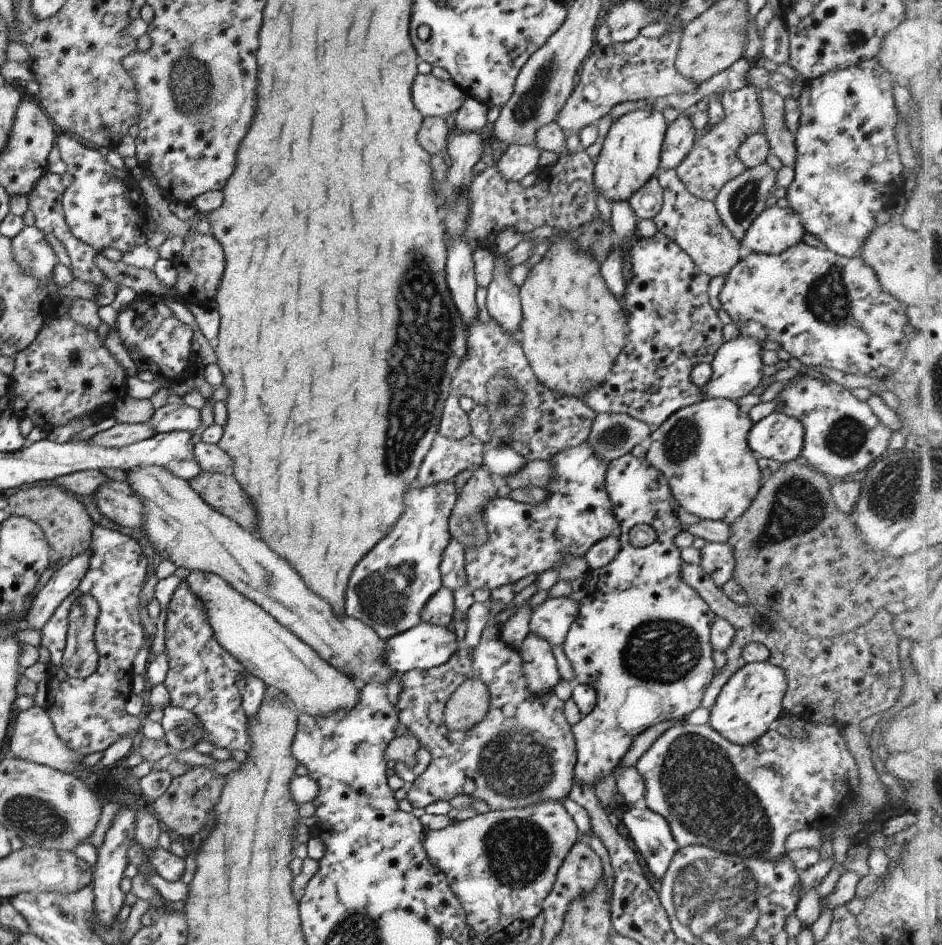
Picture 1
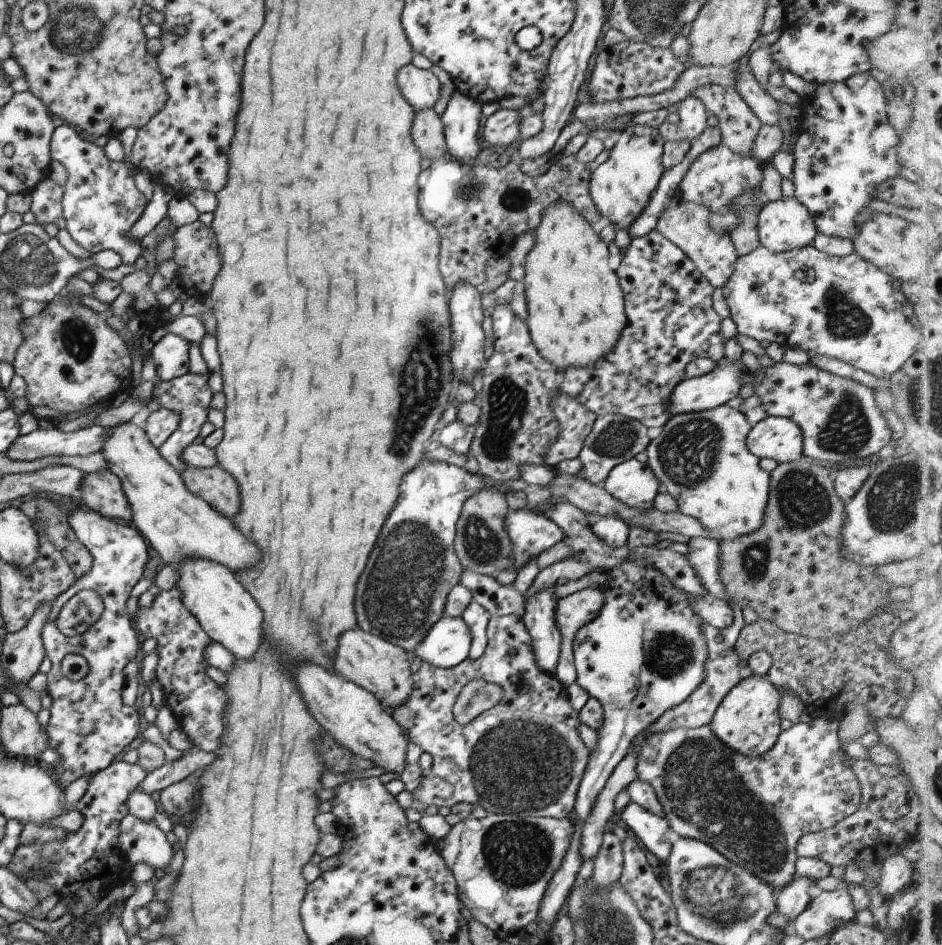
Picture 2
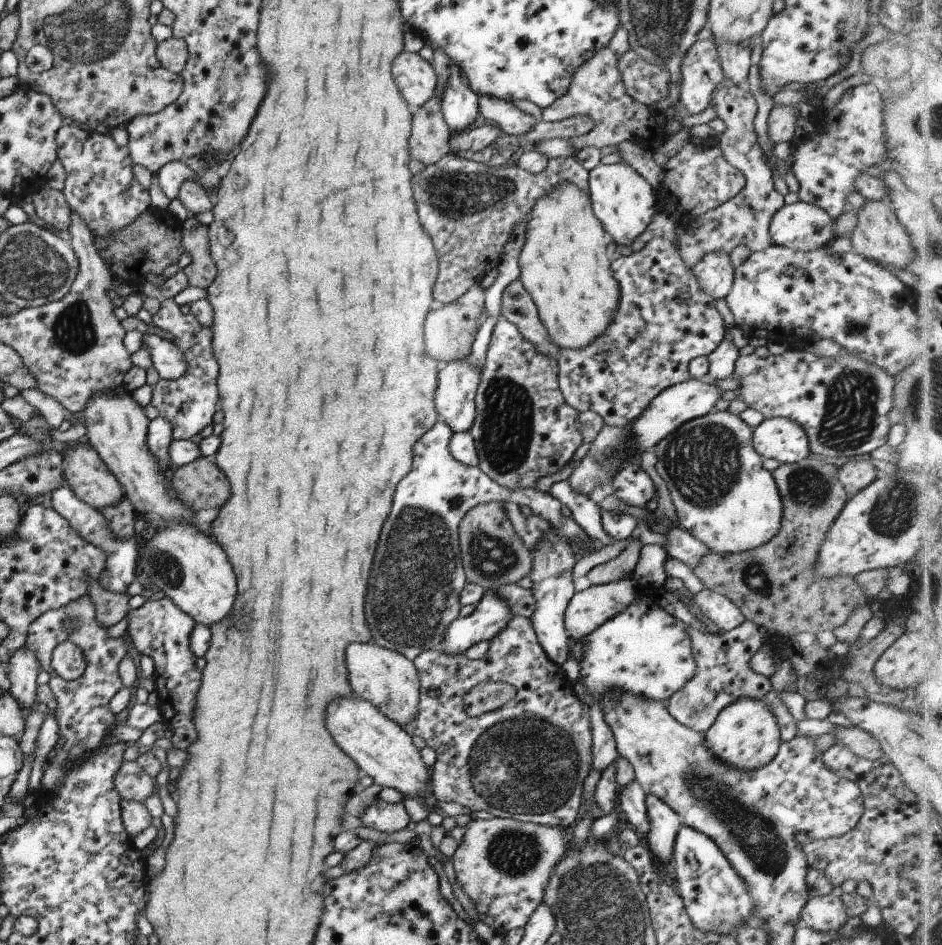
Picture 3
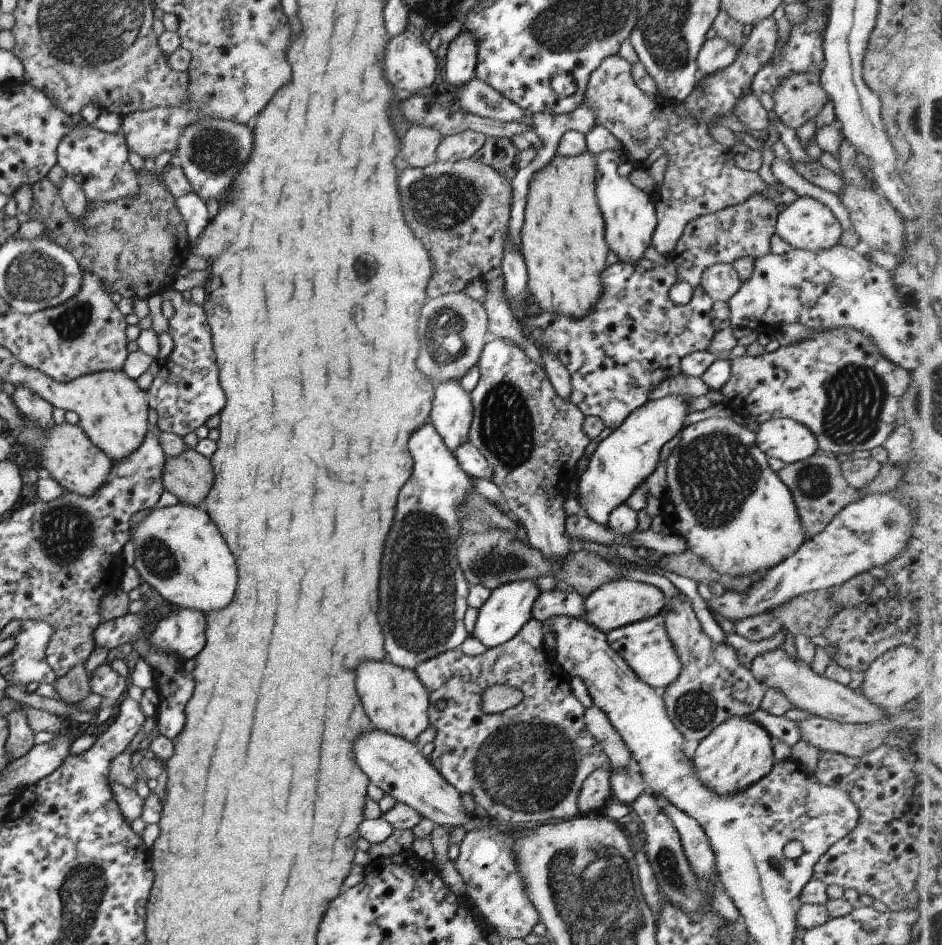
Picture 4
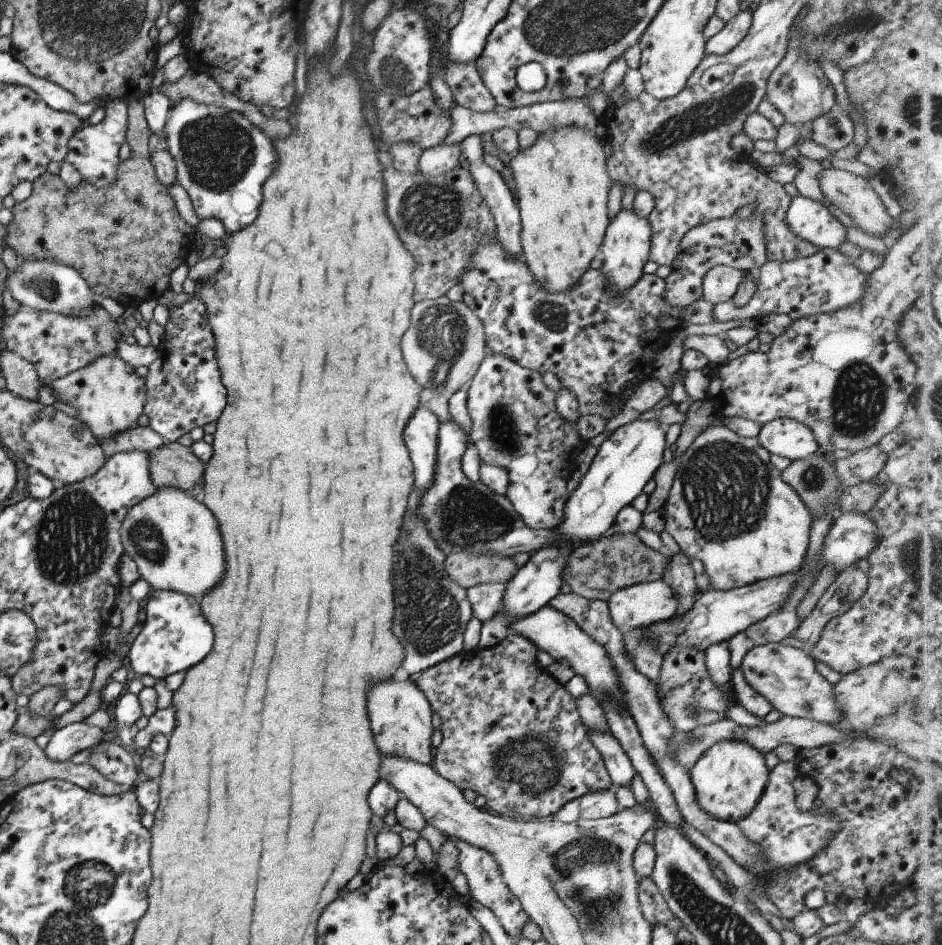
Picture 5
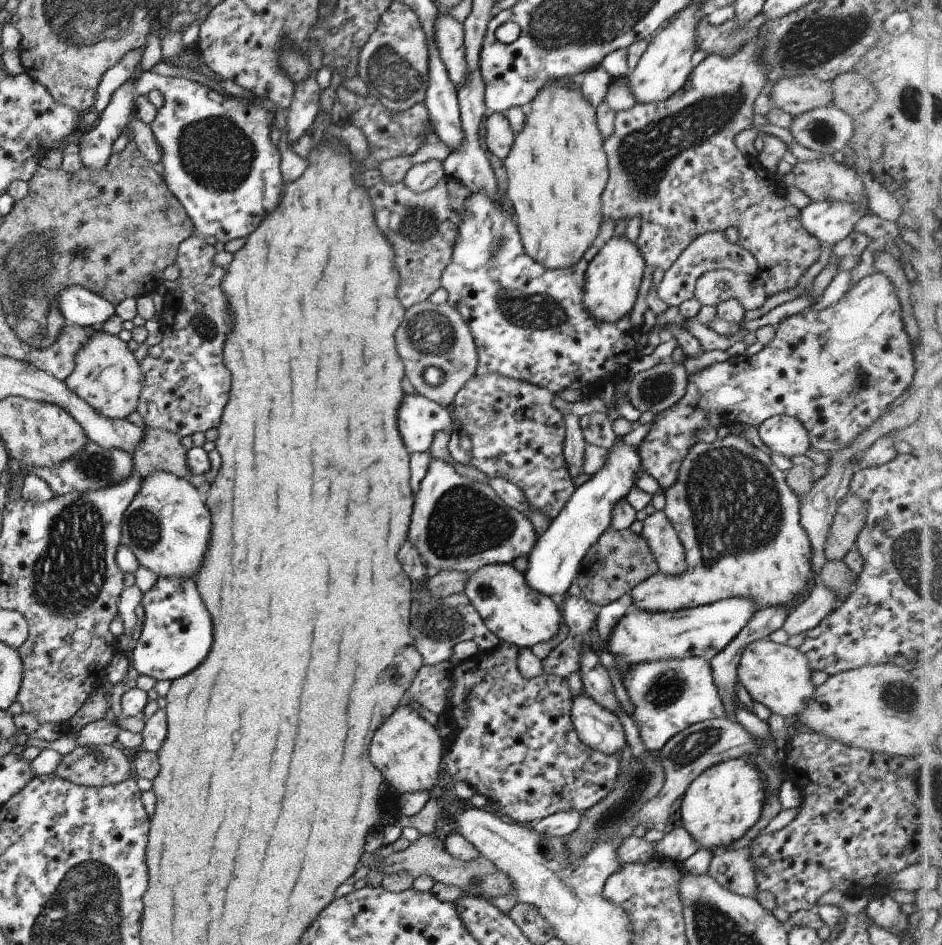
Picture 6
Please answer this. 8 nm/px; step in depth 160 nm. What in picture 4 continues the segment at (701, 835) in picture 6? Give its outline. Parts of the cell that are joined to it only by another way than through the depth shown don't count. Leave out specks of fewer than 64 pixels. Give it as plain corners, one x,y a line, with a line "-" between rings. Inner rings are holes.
731,716
715,726
695,748
691,757
695,776
707,790
715,792
717,796
737,794
771,770
774,763
773,745
774,741
761,724
743,716

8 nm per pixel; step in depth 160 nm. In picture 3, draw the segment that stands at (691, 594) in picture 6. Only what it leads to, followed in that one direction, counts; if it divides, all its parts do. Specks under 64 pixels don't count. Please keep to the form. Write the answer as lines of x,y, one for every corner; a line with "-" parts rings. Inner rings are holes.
712,410
700,418
683,422
650,449
657,459
655,471
669,491
677,524
716,554
757,548
769,542
781,526
781,498
771,474
763,469
763,459
751,446
751,432
752,428
738,415
-
635,577
621,578
609,584
589,586
586,590
575,592
567,602
563,618
564,631
569,640
581,640
605,620
613,618
613,614
619,614
623,608
627,608
637,596
637,584

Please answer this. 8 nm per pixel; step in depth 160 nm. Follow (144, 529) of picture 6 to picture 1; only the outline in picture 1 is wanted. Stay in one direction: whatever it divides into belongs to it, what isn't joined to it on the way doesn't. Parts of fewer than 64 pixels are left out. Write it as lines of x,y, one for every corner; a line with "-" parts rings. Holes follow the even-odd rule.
190,571
185,579
194,597
202,602
205,620
209,623
212,635
227,654
238,660
244,670
259,678
267,688
279,690
289,698
293,709
298,714
309,714
310,717
320,717
334,711
350,711
360,699
360,690
353,685
351,678
334,669
313,652
304,642
301,642
292,632
285,630
279,622
269,618
269,614
252,600
245,598
236,591
224,578
210,572

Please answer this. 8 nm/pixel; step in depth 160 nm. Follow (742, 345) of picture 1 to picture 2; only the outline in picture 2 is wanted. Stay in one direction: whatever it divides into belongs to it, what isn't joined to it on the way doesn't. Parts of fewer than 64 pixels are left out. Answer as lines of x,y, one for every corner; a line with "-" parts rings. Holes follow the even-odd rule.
725,358
719,360
719,364
711,372
701,377
684,378
678,382
668,396
665,403
666,412
669,417
683,413
694,413
709,410
721,405
725,405
727,400
737,396
740,384
740,374
745,373
745,368
737,363
728,362

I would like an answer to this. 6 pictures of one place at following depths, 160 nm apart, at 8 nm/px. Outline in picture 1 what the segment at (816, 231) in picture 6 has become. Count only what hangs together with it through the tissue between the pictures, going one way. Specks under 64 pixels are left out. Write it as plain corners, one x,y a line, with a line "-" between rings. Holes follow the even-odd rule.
788,206
765,207
745,231
741,244
742,253
778,255
801,241
805,229
799,215

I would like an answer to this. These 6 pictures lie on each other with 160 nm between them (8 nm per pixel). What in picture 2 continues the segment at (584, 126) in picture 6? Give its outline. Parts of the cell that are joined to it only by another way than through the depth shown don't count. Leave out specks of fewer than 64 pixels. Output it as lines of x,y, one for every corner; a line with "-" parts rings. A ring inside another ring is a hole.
554,202
540,214
540,221
532,230
534,243
524,256
524,284
526,319
530,339
541,357
552,362
558,370
568,366
586,367
602,357
617,340
625,326
624,300
618,278
607,265
608,250
582,214
568,202

